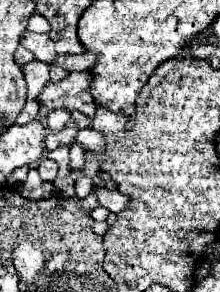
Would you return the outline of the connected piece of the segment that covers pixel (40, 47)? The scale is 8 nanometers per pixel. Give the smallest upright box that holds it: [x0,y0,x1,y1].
[20,33,56,65]

